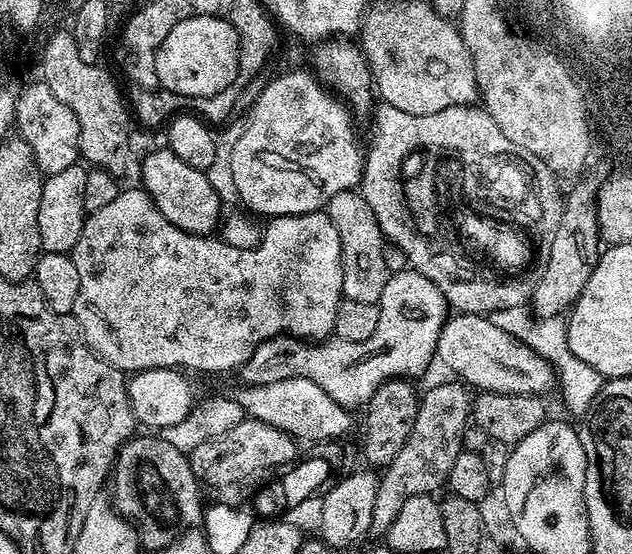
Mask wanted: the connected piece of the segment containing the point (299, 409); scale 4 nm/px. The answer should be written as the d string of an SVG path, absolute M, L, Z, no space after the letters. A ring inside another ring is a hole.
M295 377L282 379L278 383L244 385L234 393L234 400L244 408L245 414L251 420L278 427L283 433L288 433L301 442L344 439L352 429L353 414L343 405L339 405L333 397L326 395L326 391L322 391L322 387L318 387L318 383L310 379Z

